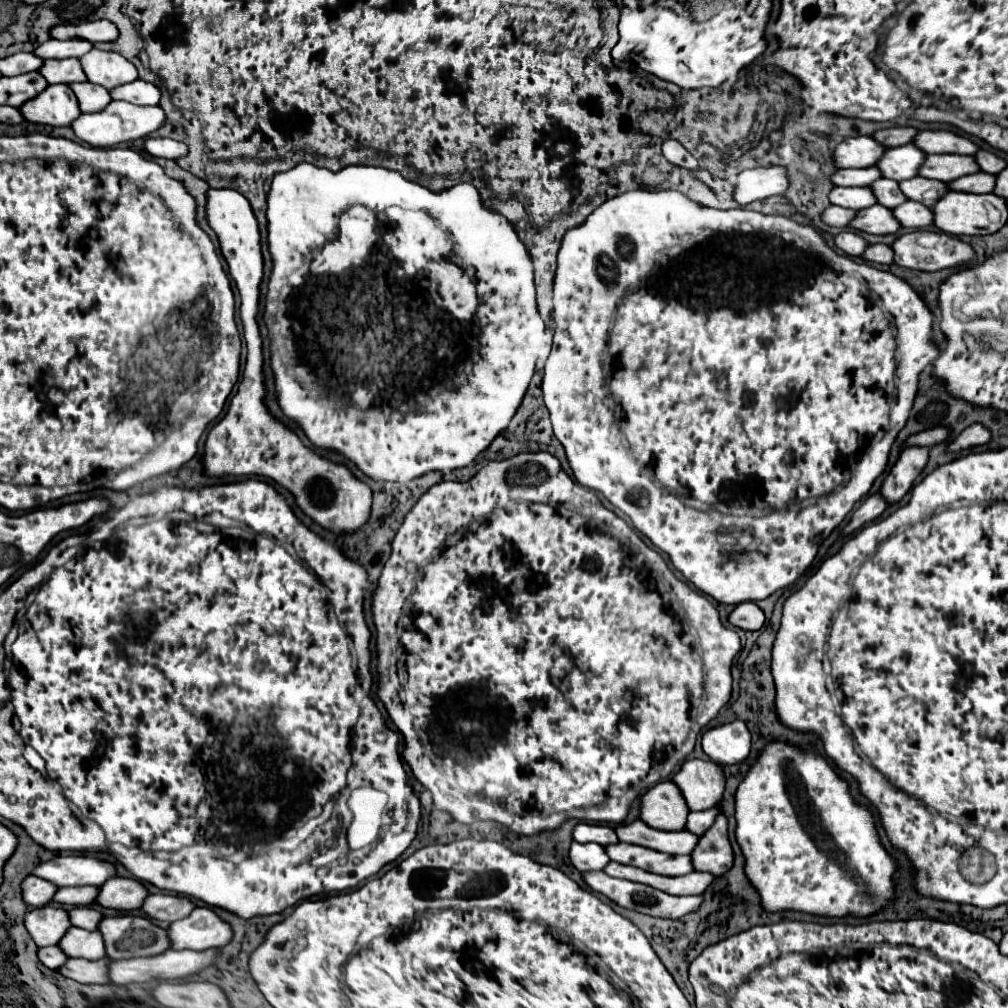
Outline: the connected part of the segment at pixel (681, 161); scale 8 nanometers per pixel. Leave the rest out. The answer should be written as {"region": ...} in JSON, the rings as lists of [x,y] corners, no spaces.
{"region":[[[667,138],[663,142],[663,154],[671,164],[677,164],[681,168],[689,168],[689,170],[699,168],[693,154],[689,154],[689,150],[685,150],[685,146],[681,146],[681,142],[677,142],[675,138]]]}

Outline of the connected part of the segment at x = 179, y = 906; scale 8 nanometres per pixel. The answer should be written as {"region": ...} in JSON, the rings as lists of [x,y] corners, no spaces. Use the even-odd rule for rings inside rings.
{"region":[[[153,894],[145,900],[143,912],[153,918],[153,920],[163,920],[163,922],[175,922],[193,912],[195,904],[185,898],[185,896],[175,896],[175,894]]]}

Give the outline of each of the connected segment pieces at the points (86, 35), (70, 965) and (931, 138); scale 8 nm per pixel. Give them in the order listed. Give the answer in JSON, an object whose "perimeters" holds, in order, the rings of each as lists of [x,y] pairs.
{"perimeters":[[[[93,20],[85,24],[63,24],[55,26],[51,30],[51,38],[55,40],[73,40],[73,38],[83,38],[89,42],[113,42],[119,38],[117,26],[109,20]]],[[[71,958],[65,966],[59,968],[59,972],[71,980],[77,980],[81,984],[105,984],[109,978],[105,978],[105,966],[113,962],[111,958],[101,960],[85,960],[85,958]]],[[[923,130],[913,140],[927,154],[975,154],[979,146],[951,130]]]]}

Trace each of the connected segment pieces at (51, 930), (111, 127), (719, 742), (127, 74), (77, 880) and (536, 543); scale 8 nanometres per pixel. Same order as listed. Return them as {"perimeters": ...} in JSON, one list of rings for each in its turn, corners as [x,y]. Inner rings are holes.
{"perimeters":[[[[51,904],[33,908],[25,916],[25,928],[29,930],[37,946],[55,946],[71,928],[69,912],[65,908],[55,908]]],[[[113,100],[101,112],[81,114],[71,126],[73,126],[77,138],[81,138],[83,142],[97,146],[97,148],[109,148],[109,146],[117,146],[123,142],[133,142],[133,140],[145,138],[151,132],[159,130],[161,126],[165,126],[165,112],[161,106],[135,106],[129,102]]],[[[733,720],[715,728],[709,728],[701,738],[705,754],[717,764],[739,764],[749,756],[751,734],[743,720]]],[[[93,48],[85,56],[81,56],[81,66],[89,82],[99,84],[107,90],[113,90],[121,84],[127,84],[139,78],[137,68],[117,52],[103,52]]],[[[55,856],[49,862],[43,862],[33,872],[39,878],[45,878],[59,888],[63,886],[87,886],[95,884],[101,886],[109,878],[117,876],[117,868],[107,862],[99,860],[95,856]]],[[[527,452],[507,460],[495,460],[467,482],[439,482],[431,486],[405,516],[393,538],[391,558],[371,596],[371,612],[377,630],[377,698],[401,732],[403,758],[415,778],[433,794],[435,808],[449,812],[461,824],[493,820],[521,836],[557,830],[569,818],[623,822],[633,800],[667,778],[685,760],[693,750],[701,726],[715,718],[729,702],[733,692],[731,662],[741,648],[737,632],[721,624],[712,601],[675,578],[661,554],[649,548],[625,520],[607,510],[593,490],[567,476],[559,460],[549,452]],[[679,602],[685,606],[685,616],[679,610]]]]}

